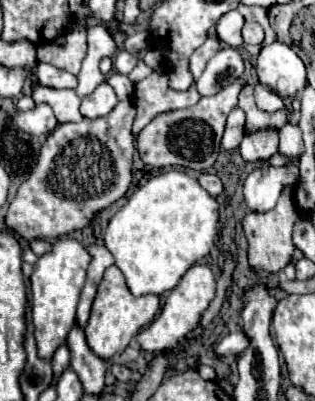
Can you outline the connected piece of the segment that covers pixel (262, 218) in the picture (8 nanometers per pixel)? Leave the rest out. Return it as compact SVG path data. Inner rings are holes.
M285 187L275 209L267 211L267 213L249 213L243 219L243 233L249 243L249 249L247 249L249 265L255 273L257 271L277 273L277 271L285 269L285 265L289 265L289 261L293 259L293 253L295 253L291 233L293 233L293 225L297 219L299 219L299 215L297 215L297 211L293 211L293 189L291 187Z

